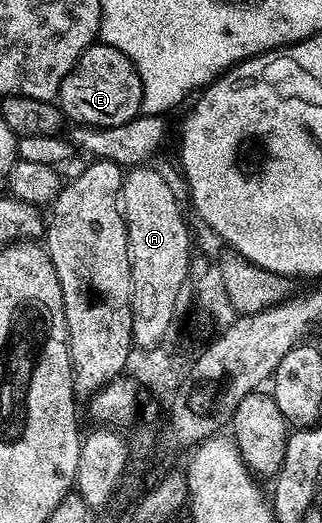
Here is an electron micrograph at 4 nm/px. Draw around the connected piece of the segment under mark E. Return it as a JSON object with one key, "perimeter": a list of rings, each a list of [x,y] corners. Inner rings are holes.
{"perimeter":[[[104,42],[86,50],[61,83],[57,102],[62,113],[78,125],[115,127],[138,117],[142,108],[143,87],[131,59]]]}

